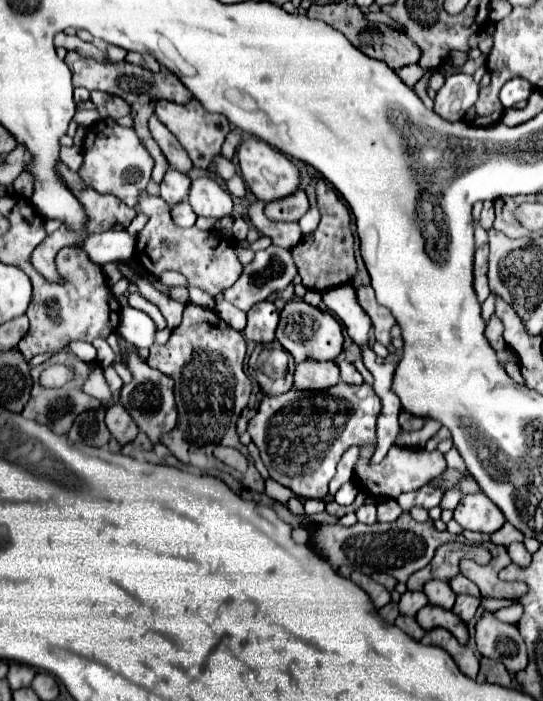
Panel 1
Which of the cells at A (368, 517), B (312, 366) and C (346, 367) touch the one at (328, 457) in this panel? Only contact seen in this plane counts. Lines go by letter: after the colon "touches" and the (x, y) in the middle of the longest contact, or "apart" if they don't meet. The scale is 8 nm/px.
A: apart
B: touches (317, 389)
C: touches (351, 383)

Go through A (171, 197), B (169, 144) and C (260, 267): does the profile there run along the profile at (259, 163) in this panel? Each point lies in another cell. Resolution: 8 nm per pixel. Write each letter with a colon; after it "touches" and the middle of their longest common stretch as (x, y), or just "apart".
A: apart
B: apart
C: apart

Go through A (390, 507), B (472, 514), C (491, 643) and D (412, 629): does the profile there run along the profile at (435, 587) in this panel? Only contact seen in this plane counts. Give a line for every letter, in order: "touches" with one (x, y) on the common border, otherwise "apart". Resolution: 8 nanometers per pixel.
A: apart
B: apart
C: apart
D: apart

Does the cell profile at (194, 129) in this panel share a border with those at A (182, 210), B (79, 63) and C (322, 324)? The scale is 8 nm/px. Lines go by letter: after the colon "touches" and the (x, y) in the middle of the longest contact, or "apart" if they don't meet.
A: apart
B: touches (171, 101)
C: apart

